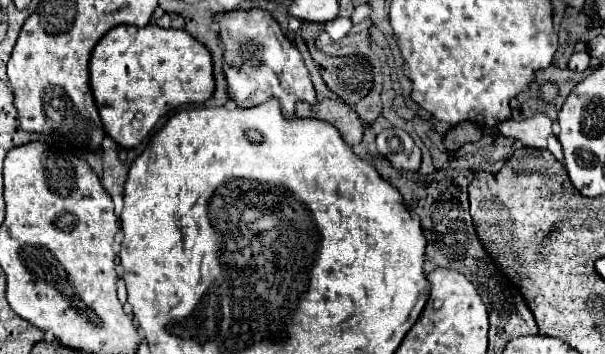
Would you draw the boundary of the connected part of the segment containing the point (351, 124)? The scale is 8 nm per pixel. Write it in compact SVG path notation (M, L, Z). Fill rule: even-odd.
M324 99L316 105L298 103L298 113L296 115L324 119L324 121L332 123L340 131L340 135L344 137L344 141L348 145L356 145L362 139L364 127L362 127L356 111L350 109L346 103L342 103L338 99Z

